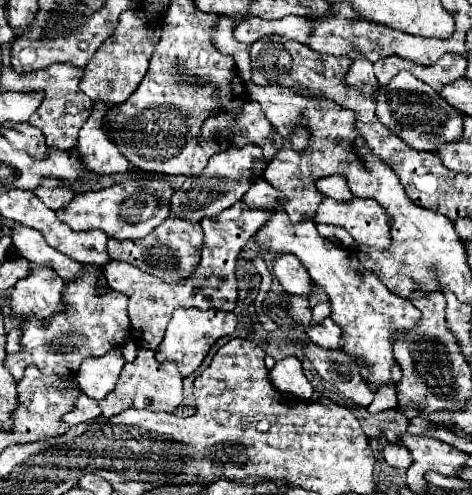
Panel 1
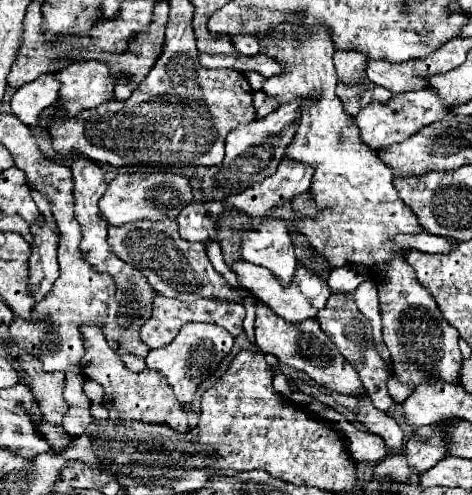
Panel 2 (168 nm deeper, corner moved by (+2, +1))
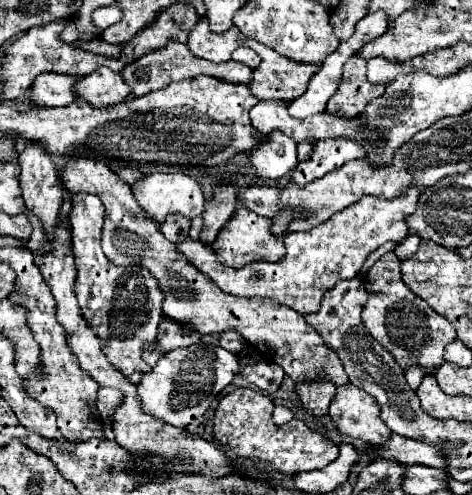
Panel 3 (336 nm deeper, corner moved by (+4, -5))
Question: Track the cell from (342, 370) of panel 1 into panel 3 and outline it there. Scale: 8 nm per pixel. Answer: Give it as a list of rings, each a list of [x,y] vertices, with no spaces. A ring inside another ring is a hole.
[[[72,152],[72,158],[62,172],[62,184],[72,194],[96,194],[100,196],[106,208],[106,220],[102,228],[102,250],[106,258],[114,264],[138,264],[152,272],[152,276],[160,282],[164,292],[164,314],[168,318],[190,320],[200,334],[222,334],[226,330],[238,332],[248,344],[252,344],[260,354],[282,366],[282,370],[294,382],[308,382],[318,376],[322,370],[328,380],[336,386],[348,384],[348,376],[340,358],[324,344],[322,336],[304,320],[304,316],[294,312],[284,304],[276,304],[266,298],[240,298],[224,294],[218,286],[204,280],[202,272],[194,272],[186,260],[176,260],[178,252],[174,252],[174,244],[168,242],[160,232],[158,224],[142,212],[132,190],[116,178],[114,172],[92,152]]]

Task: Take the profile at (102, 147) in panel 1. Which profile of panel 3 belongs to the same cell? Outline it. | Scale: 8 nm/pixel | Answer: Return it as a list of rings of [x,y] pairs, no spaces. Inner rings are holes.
[[[72,196],[72,242],[76,258],[76,284],[74,294],[88,326],[96,332],[102,344],[102,352],[108,362],[124,376],[132,372],[150,372],[152,368],[142,360],[142,346],[156,340],[158,324],[162,320],[164,294],[158,280],[142,266],[116,266],[100,248],[100,232],[104,222],[104,208],[98,196]]]

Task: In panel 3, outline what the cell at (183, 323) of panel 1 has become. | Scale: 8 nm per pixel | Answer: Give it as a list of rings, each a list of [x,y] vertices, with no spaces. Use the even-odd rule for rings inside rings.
[[[194,344],[188,348],[168,352],[150,374],[144,374],[138,382],[140,406],[146,414],[156,416],[158,420],[186,428],[192,420],[206,414],[216,396],[232,382],[238,372],[236,354],[210,346],[210,344]]]

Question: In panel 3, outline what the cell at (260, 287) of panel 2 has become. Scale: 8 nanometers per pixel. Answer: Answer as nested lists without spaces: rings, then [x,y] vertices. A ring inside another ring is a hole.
[[[416,186],[400,192],[398,196],[386,200],[378,196],[362,196],[350,208],[344,208],[330,216],[324,224],[306,230],[306,232],[290,232],[284,238],[286,256],[278,262],[254,262],[244,268],[228,268],[218,264],[214,250],[200,242],[186,238],[176,244],[176,250],[184,254],[184,258],[202,274],[206,274],[222,292],[246,298],[274,298],[280,304],[294,308],[298,314],[306,316],[310,312],[318,312],[318,304],[326,290],[334,288],[338,280],[358,276],[366,256],[374,252],[384,242],[402,242],[408,236],[406,218],[414,214],[420,198],[420,190]]]

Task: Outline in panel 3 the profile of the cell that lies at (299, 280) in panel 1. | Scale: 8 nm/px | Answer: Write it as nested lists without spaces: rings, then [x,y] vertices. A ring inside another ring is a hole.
[[[240,208],[234,212],[234,216],[222,226],[222,230],[218,232],[216,242],[212,244],[212,250],[218,256],[218,262],[232,266],[232,268],[242,268],[246,264],[258,262],[258,260],[266,260],[266,262],[276,262],[284,256],[284,248],[282,248],[282,240],[278,240],[272,232],[270,232],[270,218],[262,218],[246,208]]]

